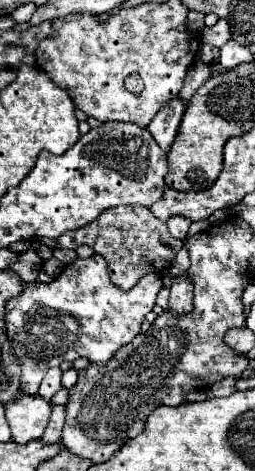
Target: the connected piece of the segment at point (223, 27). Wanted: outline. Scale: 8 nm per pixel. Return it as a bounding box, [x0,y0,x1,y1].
[202,19,230,47]

